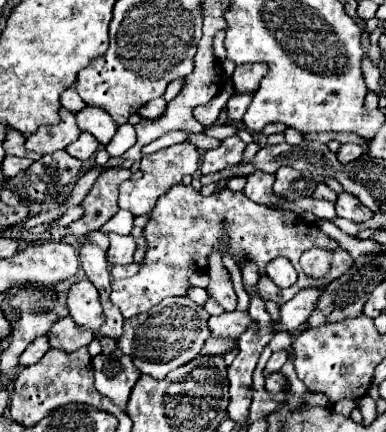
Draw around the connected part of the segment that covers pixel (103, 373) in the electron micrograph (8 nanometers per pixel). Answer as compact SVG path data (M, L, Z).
M100 354L92 358L92 366L96 374L96 390L124 410L132 386L140 378L140 372L136 372L132 360L128 360L126 356L114 358L114 356Z

